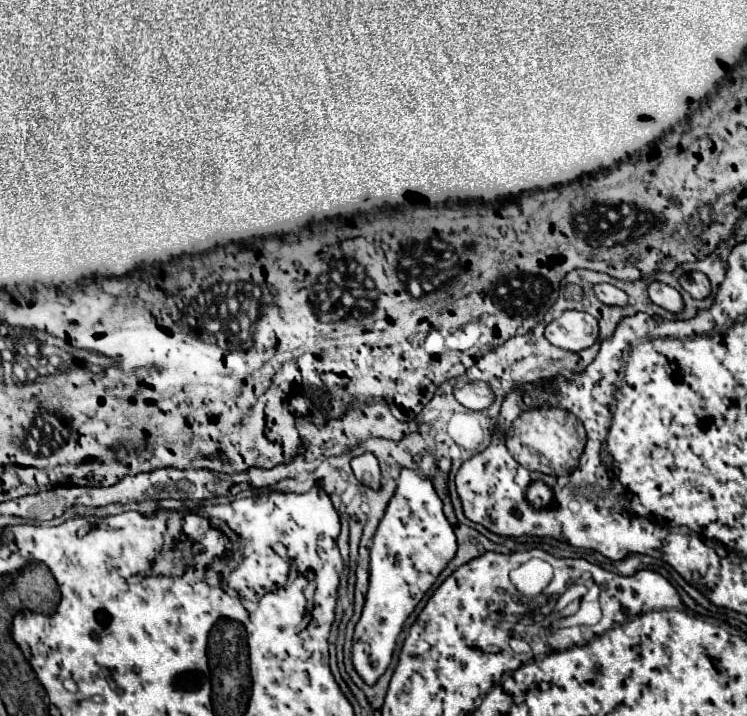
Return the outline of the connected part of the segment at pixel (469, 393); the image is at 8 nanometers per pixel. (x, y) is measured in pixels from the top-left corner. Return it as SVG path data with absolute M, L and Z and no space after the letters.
M468 381L460 389L454 389L456 399L474 411L482 411L492 403L492 391L482 381Z

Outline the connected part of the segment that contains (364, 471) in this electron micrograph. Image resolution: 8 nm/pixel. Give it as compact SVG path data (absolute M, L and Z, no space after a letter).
M366 451L360 457L354 457L352 471L360 483L364 483L372 489L380 487L380 467L378 467L378 459L372 453Z

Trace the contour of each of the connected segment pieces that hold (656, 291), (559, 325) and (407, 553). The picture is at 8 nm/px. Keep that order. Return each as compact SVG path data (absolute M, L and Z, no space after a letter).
M652 281L648 285L648 295L650 295L650 299L656 305L660 305L660 307L672 311L672 313L678 313L682 309L682 297L680 297L680 293L672 285L668 285L668 283Z
M570 309L546 325L544 337L560 349L582 351L598 339L598 325L590 313Z
M404 467L398 477L396 491L388 501L386 513L372 539L370 585L362 617L354 631L352 663L368 685L374 685L388 669L404 621L444 571L444 567L452 561L456 547L454 529L442 513L442 501L434 491L432 481L418 469Z

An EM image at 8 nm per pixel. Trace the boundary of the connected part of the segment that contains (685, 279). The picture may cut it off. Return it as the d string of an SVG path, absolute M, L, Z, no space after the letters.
M690 271L690 273L684 273L678 283L682 285L684 291L688 291L694 299L704 299L710 295L710 281L704 273L700 271Z

